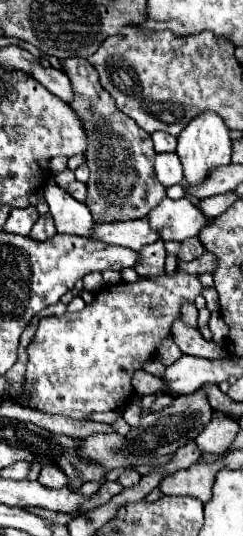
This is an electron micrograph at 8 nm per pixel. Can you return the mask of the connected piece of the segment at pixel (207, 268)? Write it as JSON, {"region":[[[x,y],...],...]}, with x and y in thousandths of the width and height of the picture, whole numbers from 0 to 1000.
{"region":[[[840,468],[815,483],[774,491],[733,491],[733,502],[765,502],[765,509],[881,509],[889,506],[889,476]]]}

